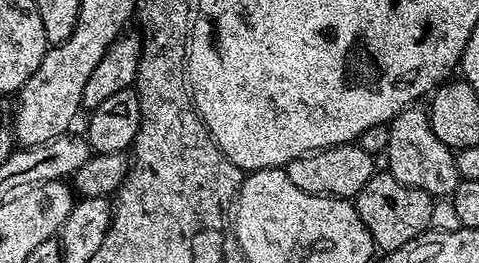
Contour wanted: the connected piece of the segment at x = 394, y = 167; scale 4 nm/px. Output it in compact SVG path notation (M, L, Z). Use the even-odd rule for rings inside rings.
M414 104L407 110L399 111L393 121L388 123L389 143L384 150L384 157L389 157L388 173L411 188L419 188L434 196L452 195L458 182L462 181L457 171L457 159L454 151L443 140L435 136L429 123L429 115L420 105Z

